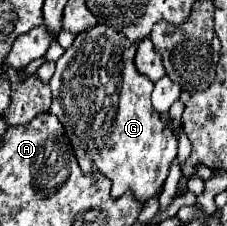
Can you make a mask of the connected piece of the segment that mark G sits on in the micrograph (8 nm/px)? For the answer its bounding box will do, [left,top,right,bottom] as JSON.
[49,24,177,206]

